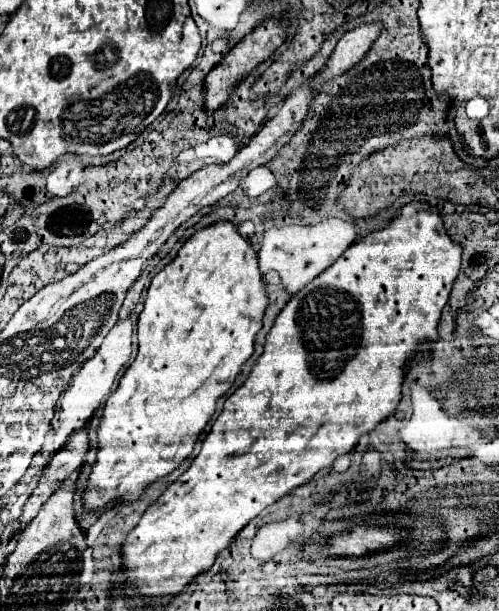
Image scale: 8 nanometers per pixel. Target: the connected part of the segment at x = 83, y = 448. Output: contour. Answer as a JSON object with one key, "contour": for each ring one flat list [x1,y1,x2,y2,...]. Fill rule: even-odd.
{"contour":[[88,427,80,429,62,451,58,451,58,453,52,455,50,465,44,467,42,477,40,477,36,489,32,491,30,499,26,501,24,511,22,511,20,519,18,519,20,521,18,533,22,529,26,529,28,521,32,521,36,517,36,513,40,511,40,507,62,485,62,481,68,479,82,465,86,453,88,453]]}

